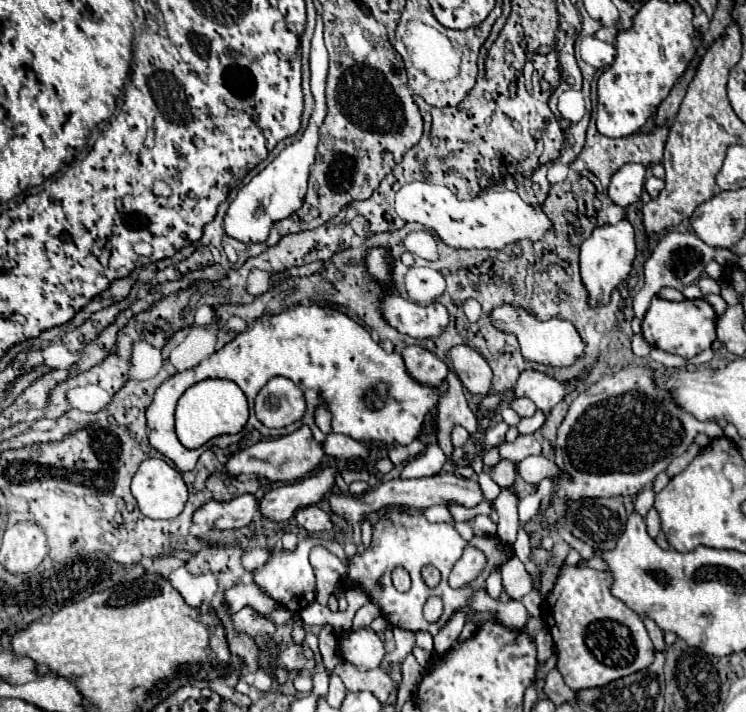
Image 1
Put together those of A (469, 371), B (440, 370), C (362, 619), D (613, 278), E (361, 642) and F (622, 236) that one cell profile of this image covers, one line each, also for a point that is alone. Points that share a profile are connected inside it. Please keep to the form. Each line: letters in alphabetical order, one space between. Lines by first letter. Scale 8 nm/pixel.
A
B
C
D F
E

